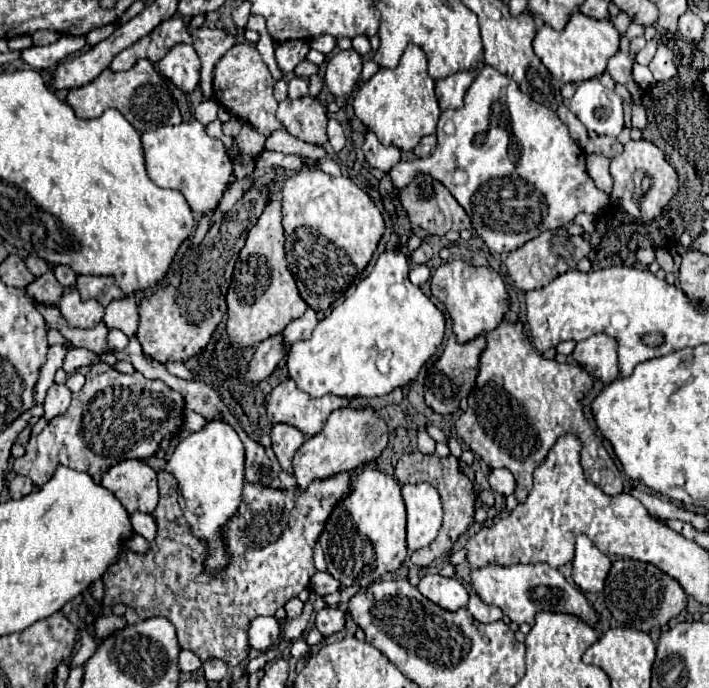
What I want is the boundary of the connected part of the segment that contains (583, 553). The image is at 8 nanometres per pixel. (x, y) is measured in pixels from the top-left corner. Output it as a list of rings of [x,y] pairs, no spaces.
[[[577,536],[573,580],[583,592],[601,592],[609,574],[611,560],[587,536]]]

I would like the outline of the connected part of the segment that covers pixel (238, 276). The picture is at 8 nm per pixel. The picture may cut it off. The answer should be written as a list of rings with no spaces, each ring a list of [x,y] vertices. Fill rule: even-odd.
[[[271,198],[259,216],[257,224],[249,230],[247,242],[239,252],[233,282],[227,292],[227,334],[239,346],[255,346],[275,334],[281,334],[287,324],[301,318],[307,302],[299,296],[299,288],[291,270],[287,268],[285,232],[281,224],[281,202]]]

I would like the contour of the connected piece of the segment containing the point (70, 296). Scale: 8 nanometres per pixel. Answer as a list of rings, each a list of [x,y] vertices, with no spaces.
[[[73,288],[71,292],[61,296],[59,310],[69,326],[73,328],[95,328],[103,320],[105,306],[97,298],[81,300],[79,292]]]

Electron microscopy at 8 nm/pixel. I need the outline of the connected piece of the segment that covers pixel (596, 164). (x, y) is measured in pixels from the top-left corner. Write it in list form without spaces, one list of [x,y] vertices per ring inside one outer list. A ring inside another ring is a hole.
[[[589,154],[587,156],[587,174],[593,178],[597,188],[601,188],[607,194],[611,192],[613,178],[609,174],[609,158],[605,158],[601,154]]]

